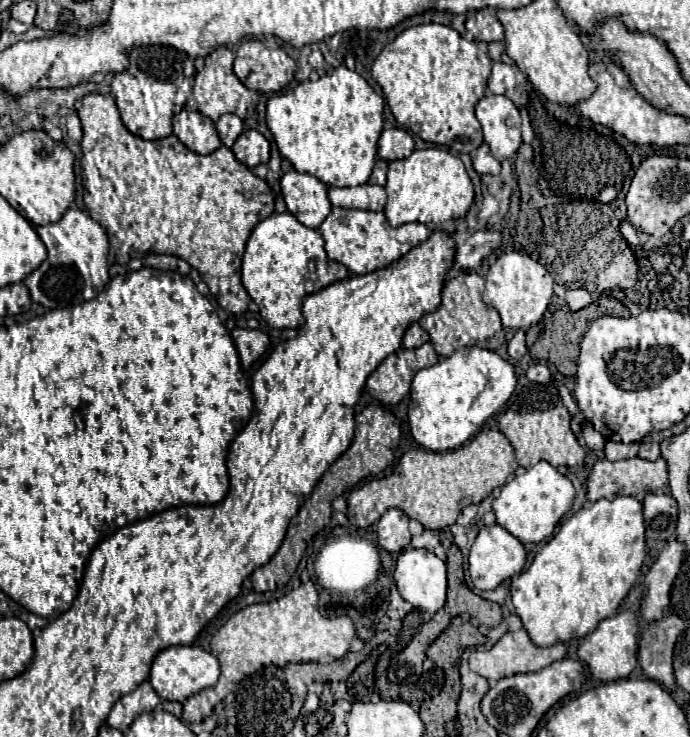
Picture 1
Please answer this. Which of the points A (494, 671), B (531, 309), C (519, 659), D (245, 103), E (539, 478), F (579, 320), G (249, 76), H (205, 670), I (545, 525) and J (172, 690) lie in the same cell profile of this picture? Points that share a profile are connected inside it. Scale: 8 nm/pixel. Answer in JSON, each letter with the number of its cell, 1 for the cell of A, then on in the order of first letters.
{"A":1,"B":2,"C":1,"D":3,"E":4,"F":5,"G":6,"H":7,"I":4,"J":7}

